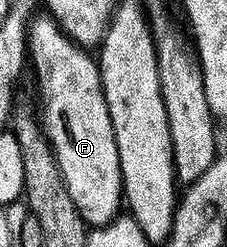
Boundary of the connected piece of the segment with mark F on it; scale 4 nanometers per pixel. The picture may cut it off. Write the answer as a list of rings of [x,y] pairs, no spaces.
[[[40,18],[31,20],[27,49],[40,82],[38,119],[70,193],[70,201],[74,201],[89,228],[106,227],[121,214],[124,186],[100,69],[97,60],[93,56],[91,59],[85,48],[73,43],[55,19]]]

